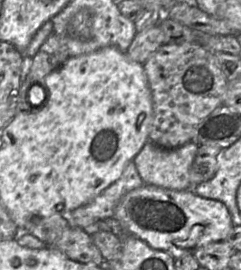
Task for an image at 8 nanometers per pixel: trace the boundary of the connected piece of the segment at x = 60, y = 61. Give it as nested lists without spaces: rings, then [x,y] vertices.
[[[53,32],[33,57],[30,72],[21,83],[18,97],[16,96],[17,111],[38,108],[27,103],[27,91],[32,85],[42,81],[50,73],[63,66],[70,58],[69,49],[63,44],[60,36]]]

